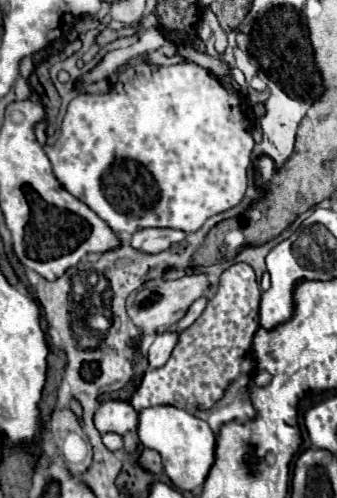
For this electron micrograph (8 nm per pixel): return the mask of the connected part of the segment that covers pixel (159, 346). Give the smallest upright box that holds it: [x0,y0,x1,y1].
[148,329,178,367]

